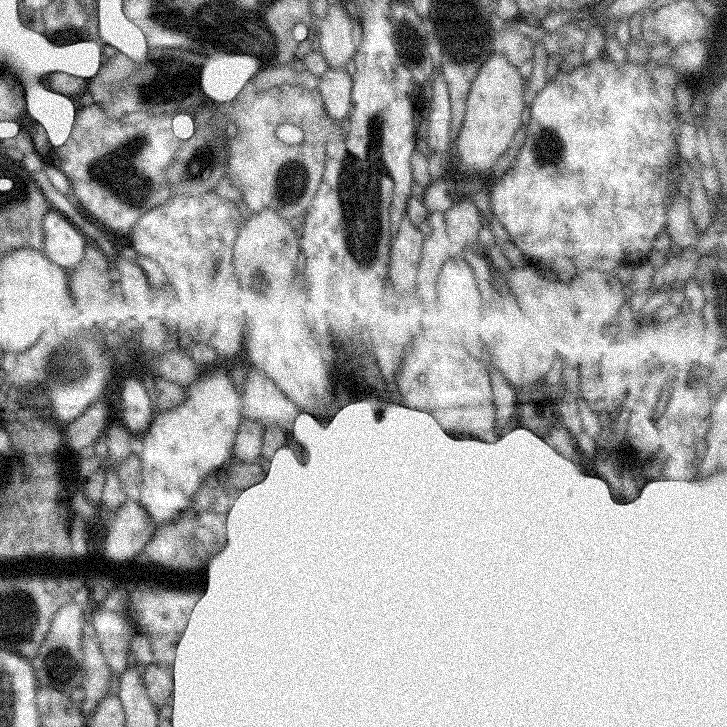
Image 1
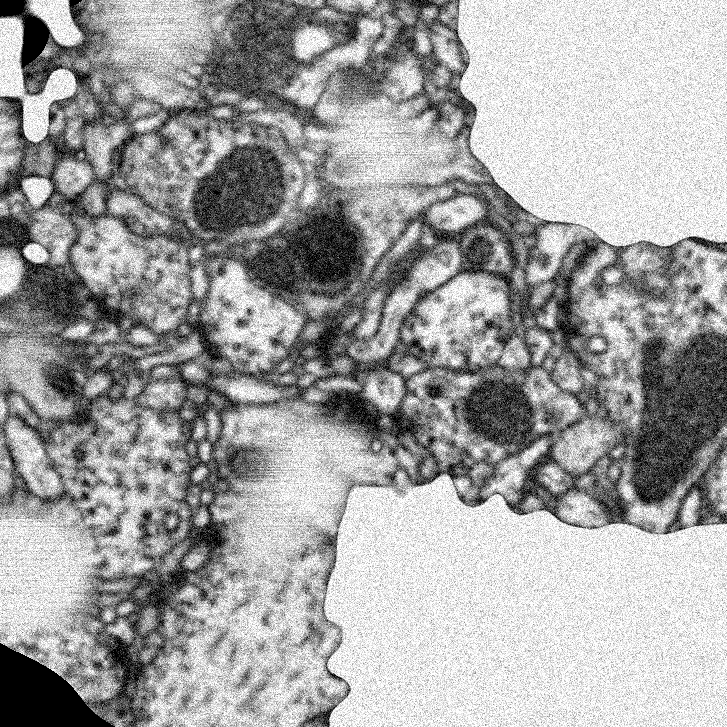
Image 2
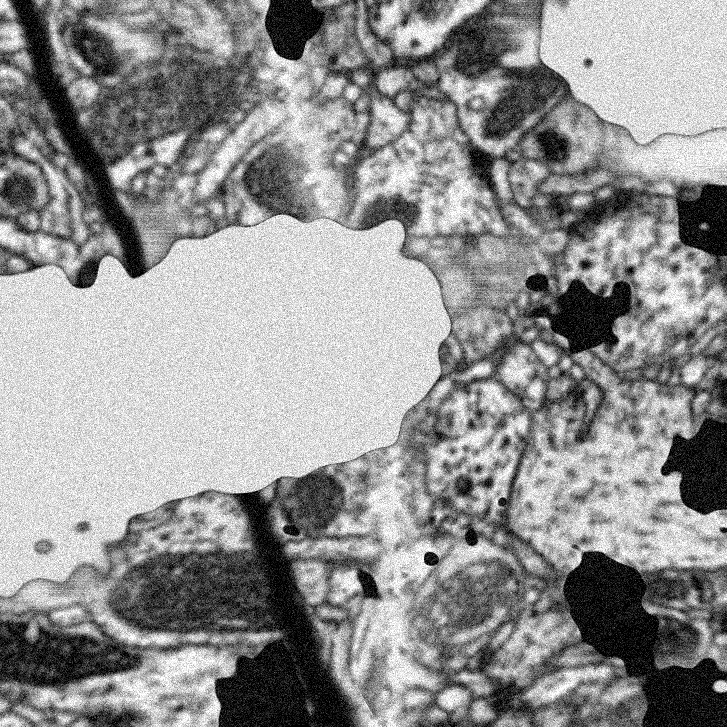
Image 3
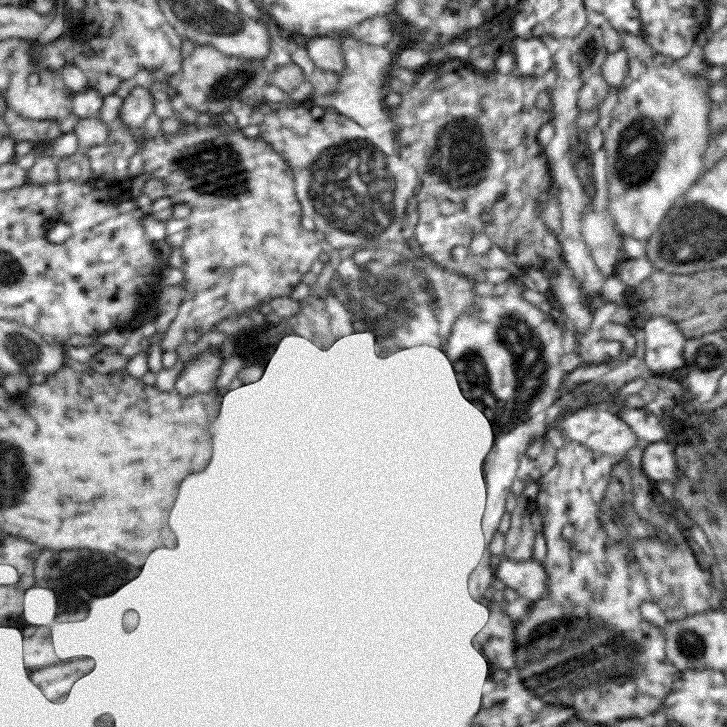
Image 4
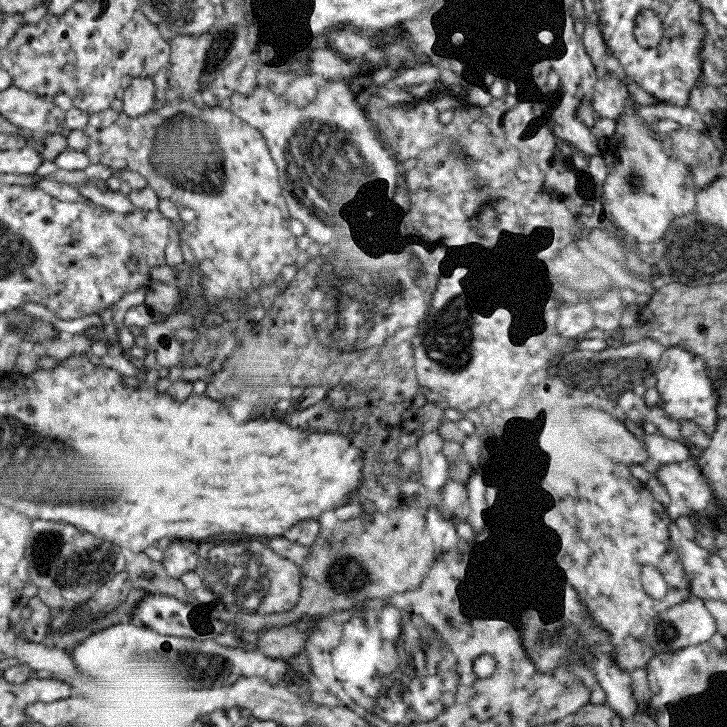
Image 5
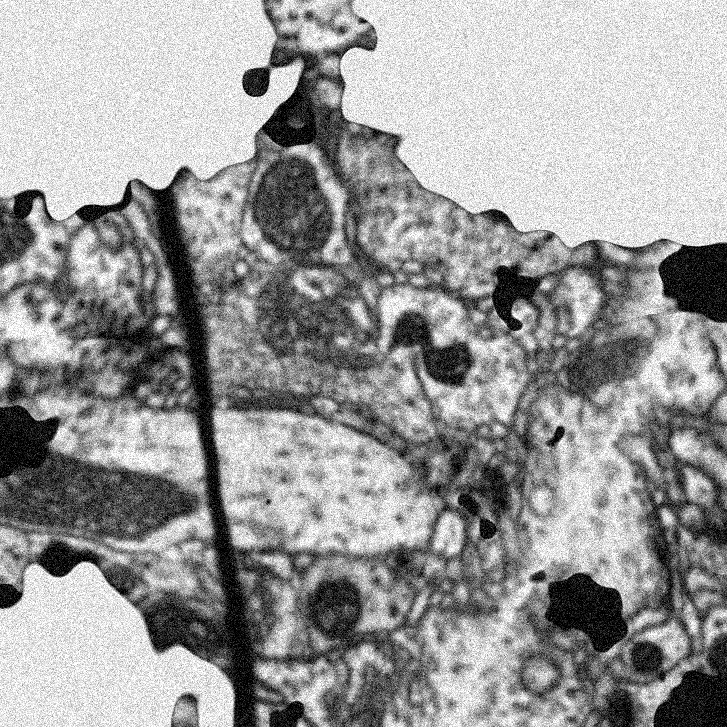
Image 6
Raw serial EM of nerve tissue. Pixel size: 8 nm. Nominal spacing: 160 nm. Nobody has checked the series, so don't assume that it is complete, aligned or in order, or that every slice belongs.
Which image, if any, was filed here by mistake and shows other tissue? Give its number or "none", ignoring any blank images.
1

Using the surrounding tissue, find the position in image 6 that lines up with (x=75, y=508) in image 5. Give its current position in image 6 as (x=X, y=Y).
(x=76, y=527)

